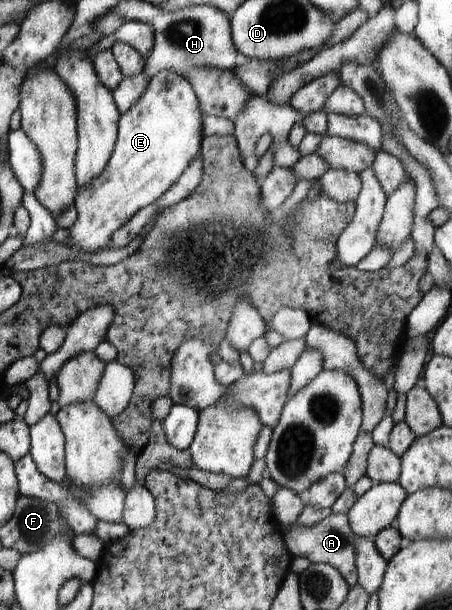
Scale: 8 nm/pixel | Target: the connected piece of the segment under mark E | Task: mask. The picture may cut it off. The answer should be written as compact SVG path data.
M161 70L151 77L145 92L137 100L137 104L122 114L118 120L118 137L115 148L106 164L105 170L91 180L87 188L79 188L73 206L77 208L77 220L69 228L65 244L77 251L95 252L111 248L112 234L127 224L136 212L153 204L167 192L179 176L187 170L187 166L197 158L202 147L202 114L197 95L190 82L176 72Z

